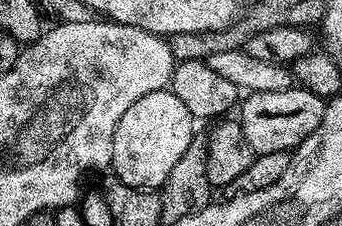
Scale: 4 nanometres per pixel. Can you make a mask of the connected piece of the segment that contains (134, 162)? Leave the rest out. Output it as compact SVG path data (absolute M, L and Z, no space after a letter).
M167 88L142 95L142 99L138 99L134 107L128 108L122 119L118 119L118 127L114 131L111 172L122 183L135 189L159 190L174 168L174 163L178 163L186 147L190 147L194 136L192 125L194 118L190 111L186 111L182 99Z

